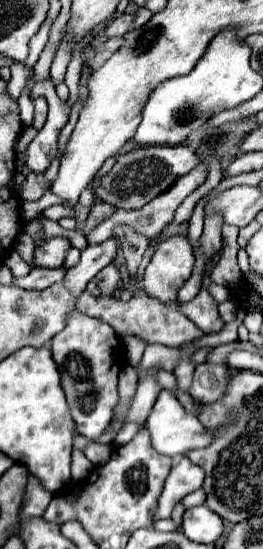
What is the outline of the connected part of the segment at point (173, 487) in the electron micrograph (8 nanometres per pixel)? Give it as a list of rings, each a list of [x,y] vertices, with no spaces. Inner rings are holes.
[[[182,457],[170,471],[168,479],[166,479],[166,485],[164,485],[164,491],[162,491],[162,497],[158,501],[158,513],[156,513],[156,521],[158,519],[164,519],[164,517],[170,517],[174,505],[188,493],[196,491],[202,487],[202,481],[204,481],[204,471],[202,467],[194,465],[188,457]]]

